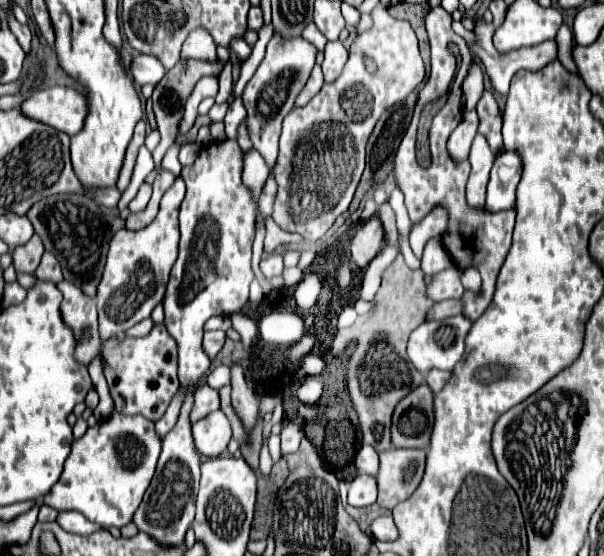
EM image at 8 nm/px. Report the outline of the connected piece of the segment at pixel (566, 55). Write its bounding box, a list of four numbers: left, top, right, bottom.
[556,25,578,75]

